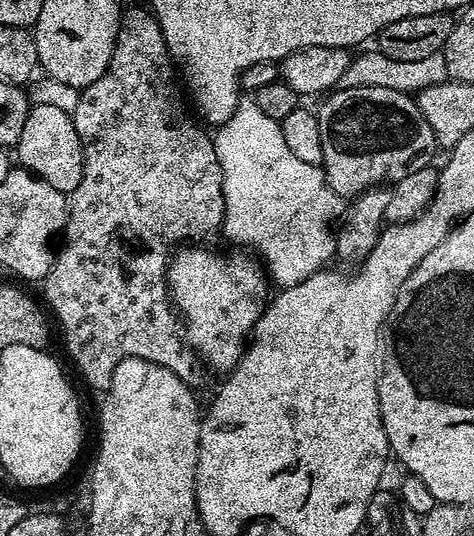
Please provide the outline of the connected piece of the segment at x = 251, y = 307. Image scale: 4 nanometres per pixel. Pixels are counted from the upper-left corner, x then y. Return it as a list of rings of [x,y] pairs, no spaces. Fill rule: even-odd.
[[[184,246],[172,254],[171,262],[167,264],[167,290],[176,312],[181,316],[185,338],[192,351],[210,370],[212,367],[215,371],[226,373],[233,370],[243,356],[243,348],[268,302],[269,279],[260,260],[250,254],[239,253],[243,255],[231,255],[228,259],[222,259],[211,251],[194,251],[191,247],[194,246]]]

